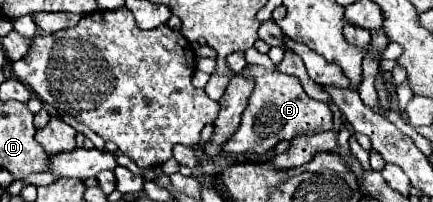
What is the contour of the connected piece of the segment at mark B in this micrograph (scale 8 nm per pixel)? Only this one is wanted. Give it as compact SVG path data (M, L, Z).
M246 66L240 74L244 78L254 78L256 84L248 98L248 106L242 114L242 124L234 132L234 136L224 144L224 152L262 156L282 140L332 130L332 110L324 102L308 98L296 76L280 74L262 66Z

